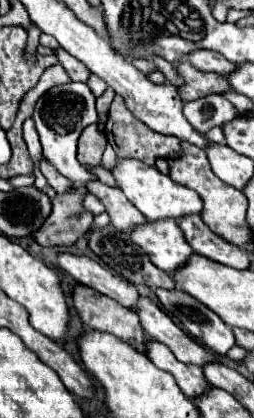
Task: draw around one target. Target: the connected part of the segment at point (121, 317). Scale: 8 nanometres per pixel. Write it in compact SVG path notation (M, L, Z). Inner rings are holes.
M81 284L75 286L73 300L83 324L99 332L113 334L143 354L147 352L147 334L143 334L139 316L135 312Z

